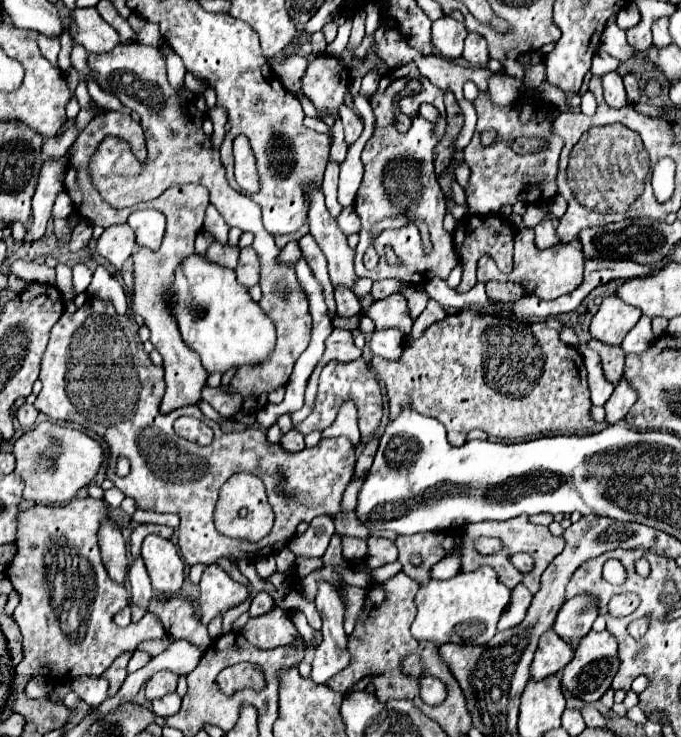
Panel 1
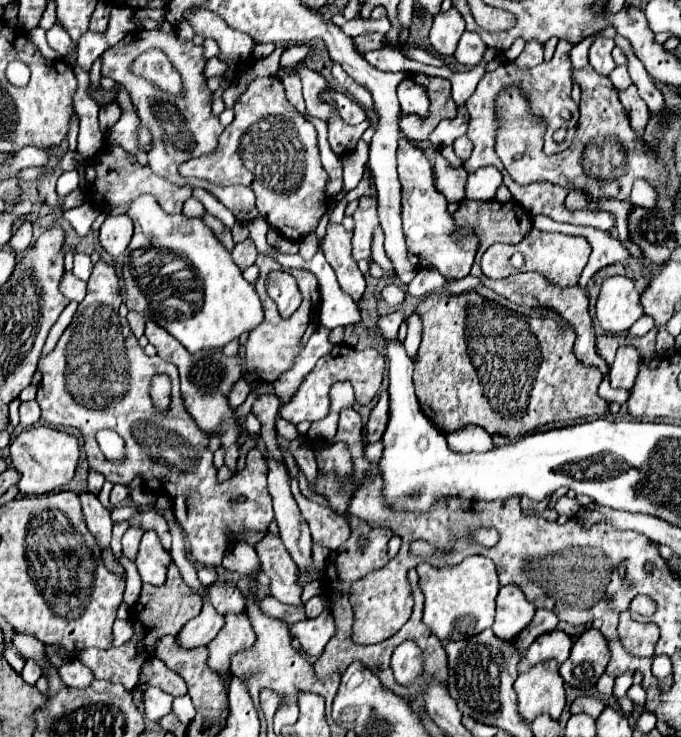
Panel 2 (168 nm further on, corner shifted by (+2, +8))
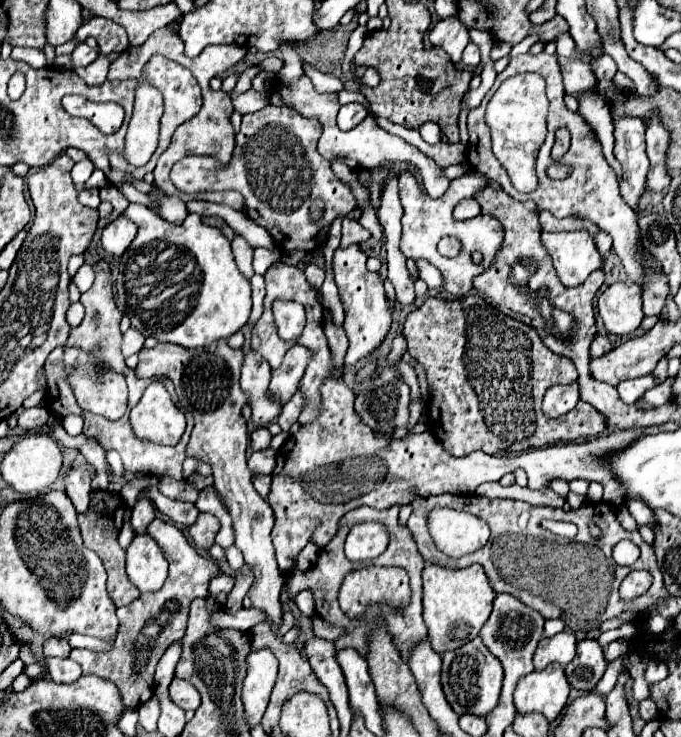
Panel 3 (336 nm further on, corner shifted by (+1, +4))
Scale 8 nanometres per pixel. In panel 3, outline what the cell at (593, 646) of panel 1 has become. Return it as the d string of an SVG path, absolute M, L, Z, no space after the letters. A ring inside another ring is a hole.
M585 639L577 645L577 655L565 667L567 681L579 691L593 691L597 681L603 677L605 667L607 663L601 645L595 639Z

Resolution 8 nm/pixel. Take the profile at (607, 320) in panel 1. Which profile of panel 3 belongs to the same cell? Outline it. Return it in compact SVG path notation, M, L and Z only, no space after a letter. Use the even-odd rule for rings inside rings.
M613 283L599 297L597 309L609 333L629 335L643 319L641 287L635 283Z

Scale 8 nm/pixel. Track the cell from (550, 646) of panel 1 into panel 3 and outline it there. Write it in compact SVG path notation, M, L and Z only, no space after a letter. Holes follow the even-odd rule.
M567 629L549 639L543 639L533 657L535 669L541 671L549 663L567 665L575 657L575 647L577 647L577 639L575 639L573 631L567 631Z

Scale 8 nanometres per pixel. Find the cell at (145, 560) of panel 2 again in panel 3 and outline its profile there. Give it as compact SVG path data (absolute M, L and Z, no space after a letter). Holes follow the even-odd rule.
M147 533L135 535L127 547L127 577L141 591L159 591L167 579L167 559L161 547Z

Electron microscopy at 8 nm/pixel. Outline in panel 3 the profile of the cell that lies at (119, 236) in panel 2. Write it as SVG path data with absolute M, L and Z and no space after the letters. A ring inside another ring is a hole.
M119 215L117 219L113 219L101 235L101 247L119 257L123 255L123 251L129 247L129 243L135 239L137 235L137 225L131 219L125 219L125 215Z

